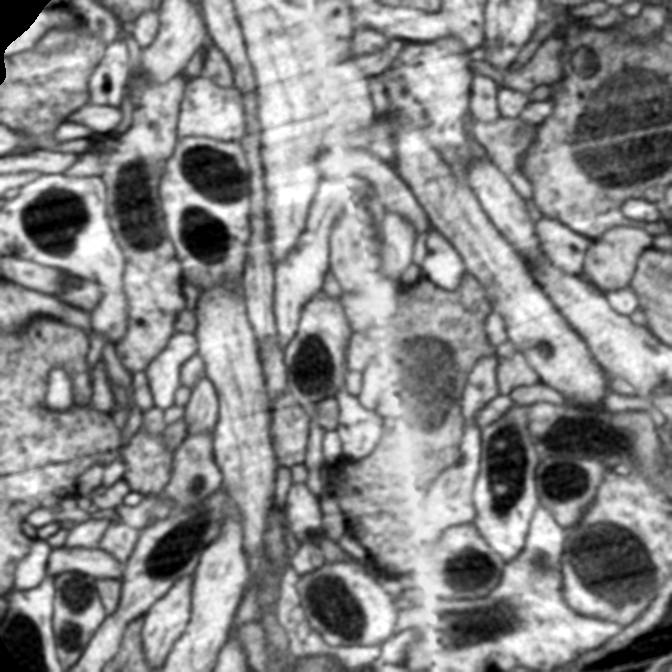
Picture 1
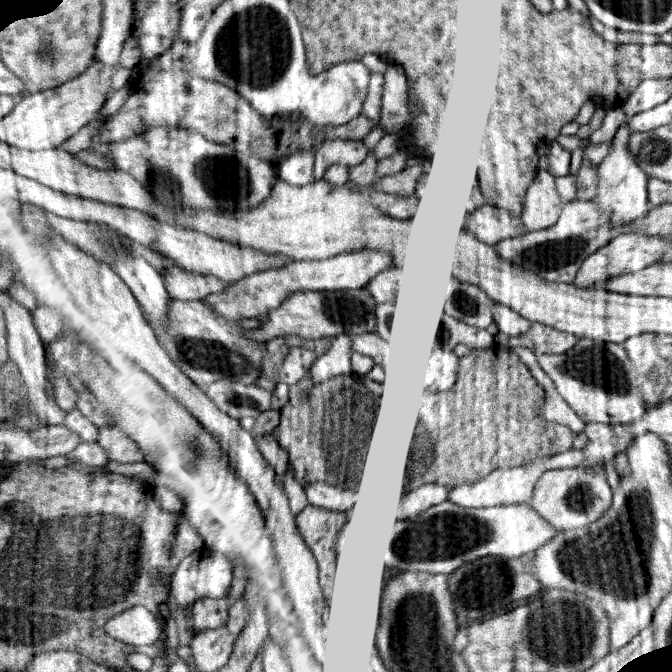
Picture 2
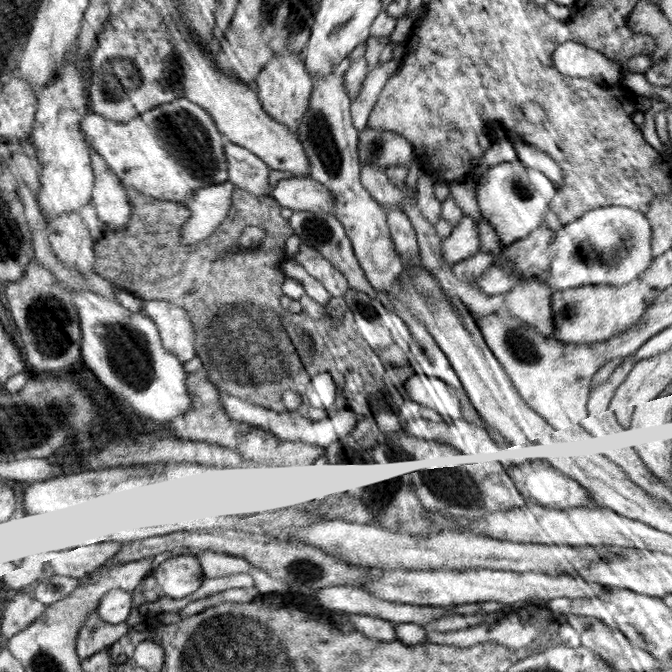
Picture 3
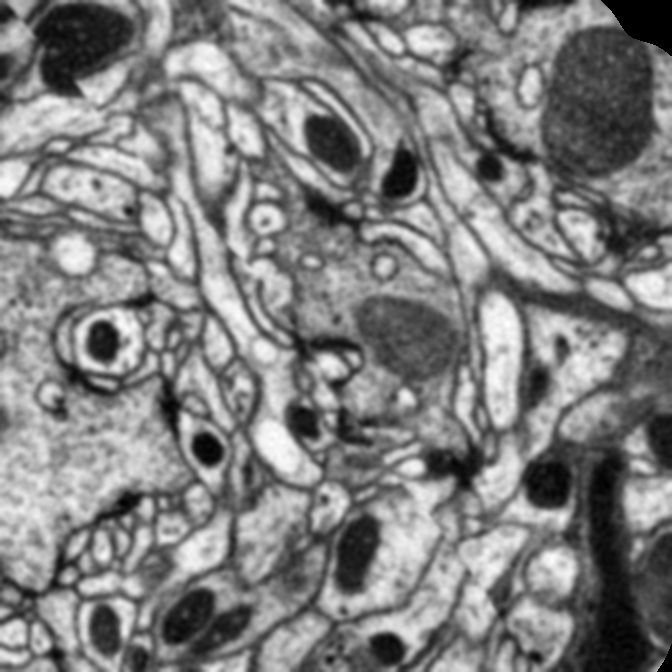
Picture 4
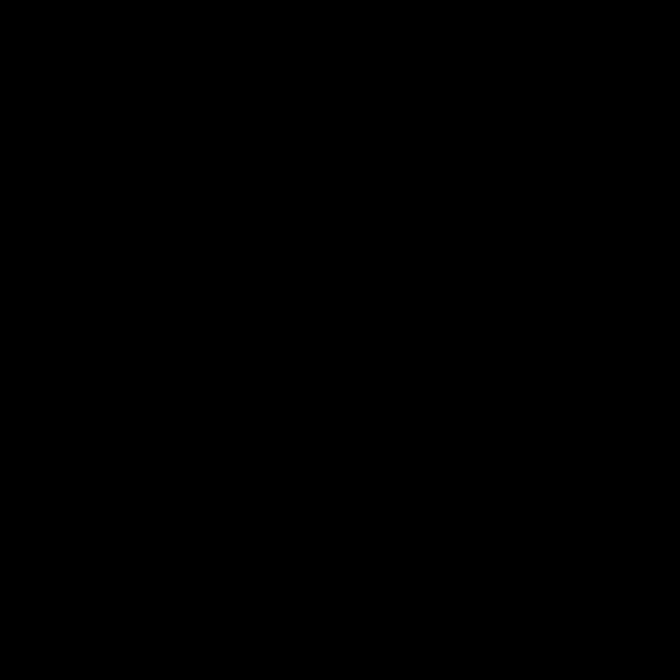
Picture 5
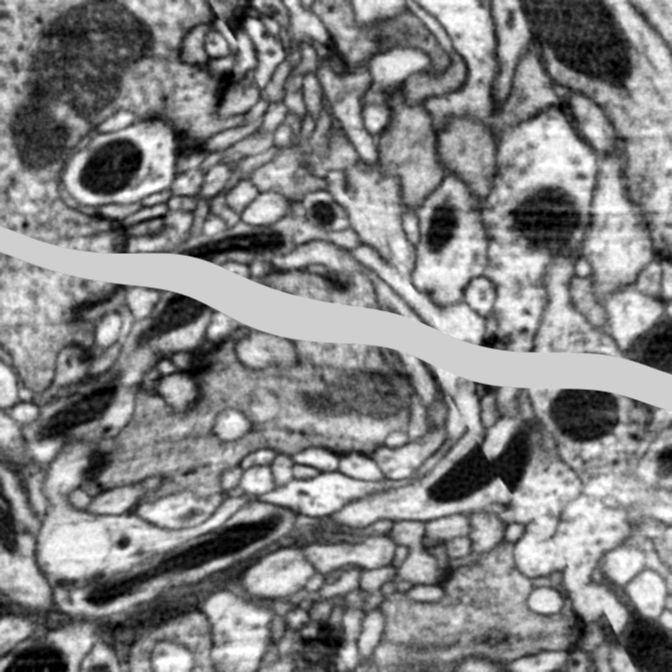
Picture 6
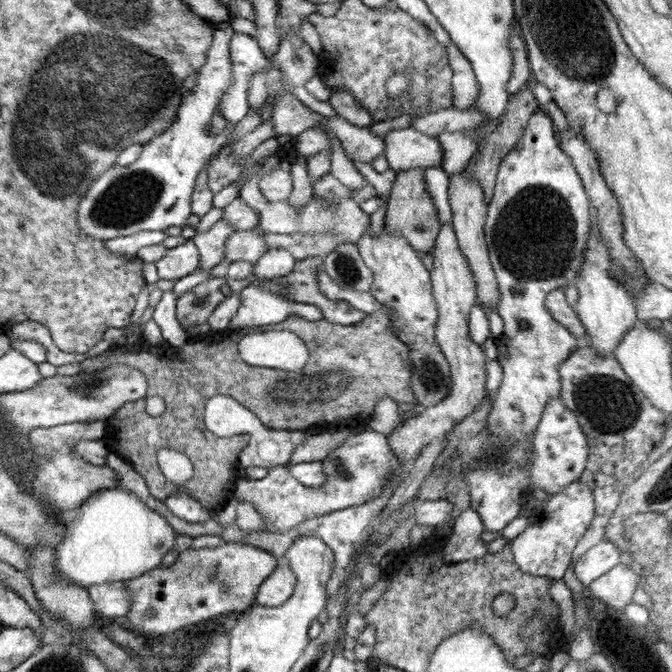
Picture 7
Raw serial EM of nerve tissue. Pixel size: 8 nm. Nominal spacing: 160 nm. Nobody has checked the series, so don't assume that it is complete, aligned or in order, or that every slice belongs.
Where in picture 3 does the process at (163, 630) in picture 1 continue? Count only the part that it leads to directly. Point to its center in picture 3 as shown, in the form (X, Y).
(285, 91)

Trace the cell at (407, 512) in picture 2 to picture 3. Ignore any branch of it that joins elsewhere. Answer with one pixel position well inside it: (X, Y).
(176, 330)

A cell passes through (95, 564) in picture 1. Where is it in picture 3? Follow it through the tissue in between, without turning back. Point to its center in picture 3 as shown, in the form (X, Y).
(344, 20)

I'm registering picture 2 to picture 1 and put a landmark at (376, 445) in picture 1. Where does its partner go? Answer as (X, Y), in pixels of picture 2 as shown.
(453, 393)

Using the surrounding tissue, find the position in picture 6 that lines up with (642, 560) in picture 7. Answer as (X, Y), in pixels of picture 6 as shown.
(663, 572)

